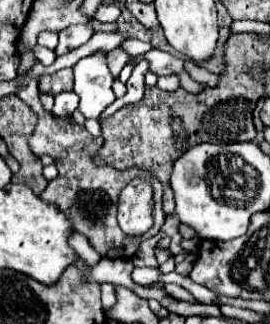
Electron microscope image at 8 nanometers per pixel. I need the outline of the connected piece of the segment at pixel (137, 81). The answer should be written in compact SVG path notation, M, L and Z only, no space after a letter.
M143 59L141 63L137 63L137 67L133 69L133 73L131 73L129 81L125 83L125 85L127 85L127 93L125 93L125 97L121 97L121 99L113 101L113 103L109 105L109 109L105 109L105 111L101 113L99 120L111 117L111 115L113 115L117 109L121 109L123 105L129 105L129 103L137 103L137 101L143 97L143 91L145 91L145 83L143 83L143 77L145 77L147 69L149 69L149 65L147 65L147 61L145 61L145 59Z

